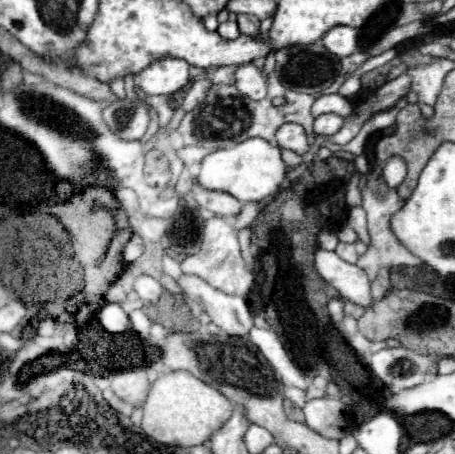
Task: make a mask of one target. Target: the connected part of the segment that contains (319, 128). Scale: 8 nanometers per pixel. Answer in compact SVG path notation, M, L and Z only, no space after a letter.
M326 113L314 119L314 133L318 137L330 137L334 133L340 131L340 127L344 125L344 117L336 115L336 113Z

